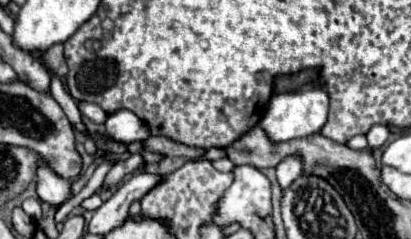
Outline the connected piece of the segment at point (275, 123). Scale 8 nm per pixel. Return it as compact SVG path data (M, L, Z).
M309 82L309 84L303 84L295 92L273 94L269 104L267 104L265 116L259 120L259 126L269 134L269 138L273 142L291 140L291 138L305 138L305 136L315 134L323 128L323 124L327 122L327 110L329 110L327 92L323 90L321 84Z

